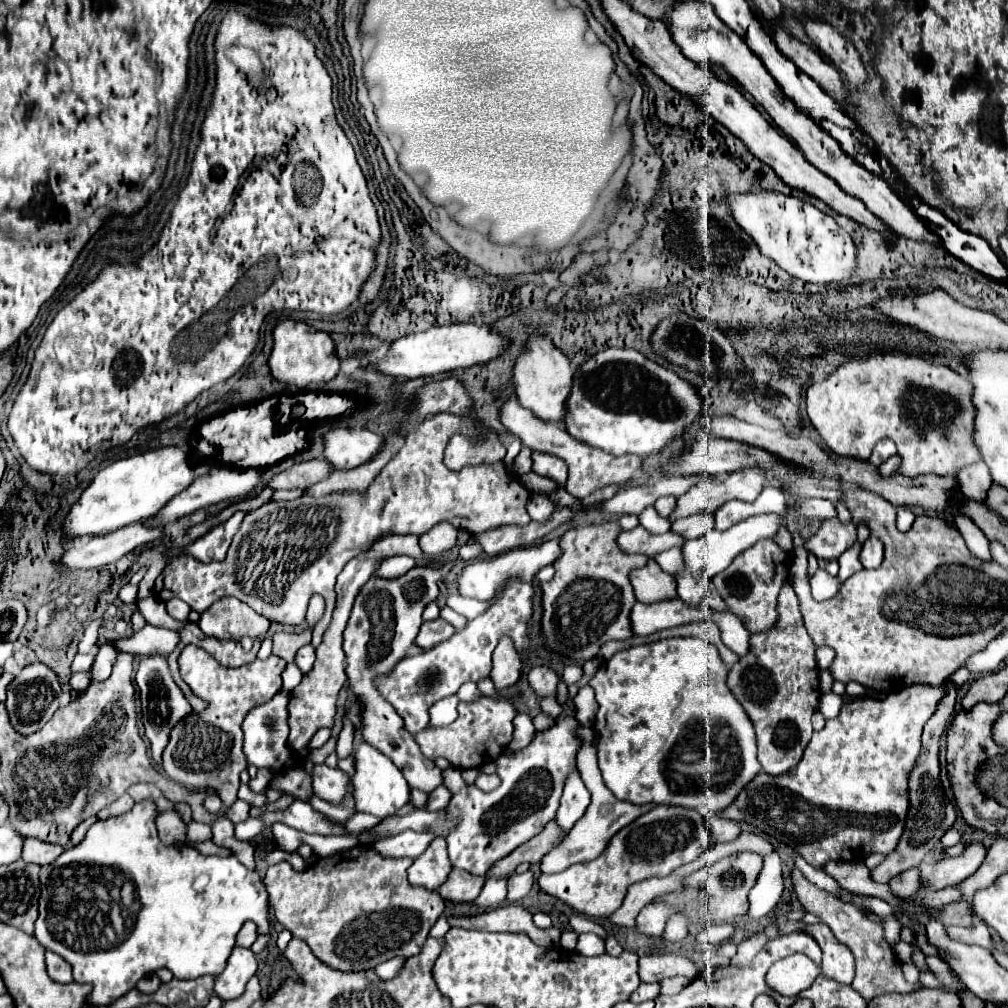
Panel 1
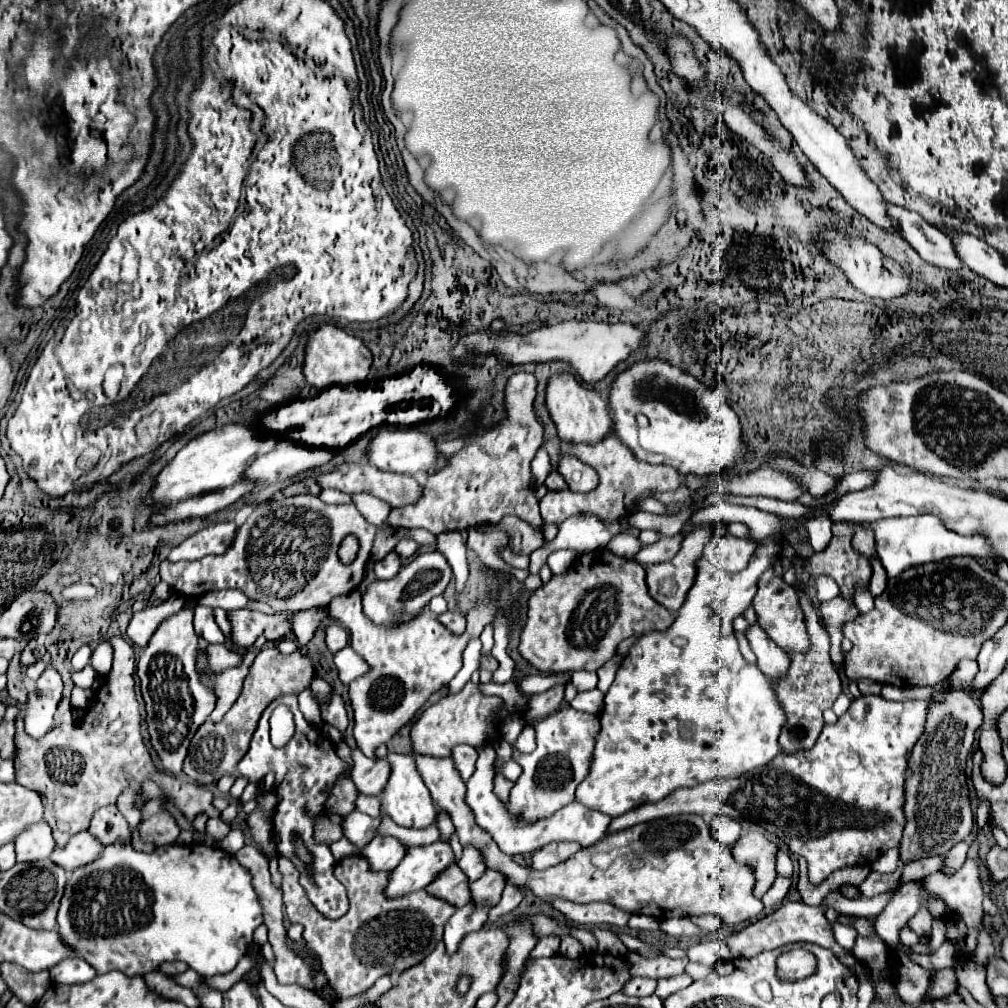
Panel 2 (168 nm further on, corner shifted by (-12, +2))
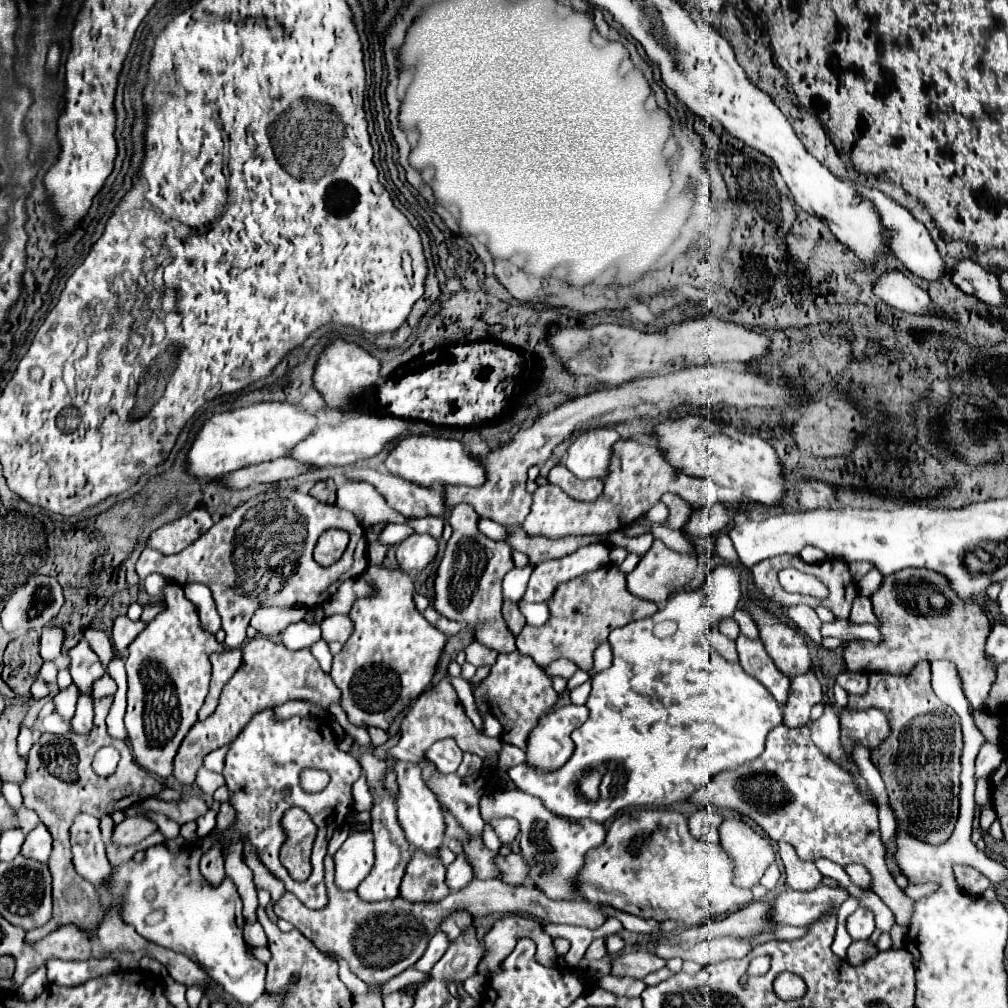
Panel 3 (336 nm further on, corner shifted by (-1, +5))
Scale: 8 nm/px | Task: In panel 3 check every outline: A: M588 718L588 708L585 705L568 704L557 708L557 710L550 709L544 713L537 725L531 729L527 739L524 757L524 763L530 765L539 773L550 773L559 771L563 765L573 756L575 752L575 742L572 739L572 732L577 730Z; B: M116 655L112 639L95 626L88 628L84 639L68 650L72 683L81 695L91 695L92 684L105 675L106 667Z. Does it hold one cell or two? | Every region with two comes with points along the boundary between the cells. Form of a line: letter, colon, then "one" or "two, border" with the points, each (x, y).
A: one
B: two, border (84, 639), (94, 653), (105, 667)

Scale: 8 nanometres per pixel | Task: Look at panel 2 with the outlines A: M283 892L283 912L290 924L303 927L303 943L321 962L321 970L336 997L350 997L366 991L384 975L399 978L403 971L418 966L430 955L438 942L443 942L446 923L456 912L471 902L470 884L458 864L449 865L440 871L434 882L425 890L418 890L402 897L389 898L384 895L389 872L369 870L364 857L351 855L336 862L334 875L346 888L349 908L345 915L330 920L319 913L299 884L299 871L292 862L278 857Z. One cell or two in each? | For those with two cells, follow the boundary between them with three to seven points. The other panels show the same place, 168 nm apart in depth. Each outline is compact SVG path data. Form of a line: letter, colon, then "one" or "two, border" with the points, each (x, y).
A: two, border (425, 890), (437, 898), (446, 900), (455, 908)

